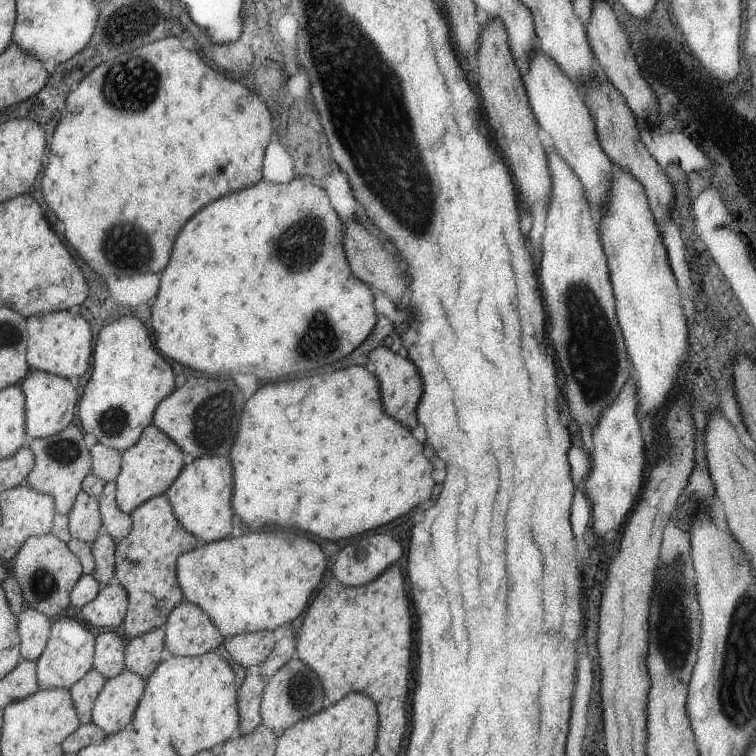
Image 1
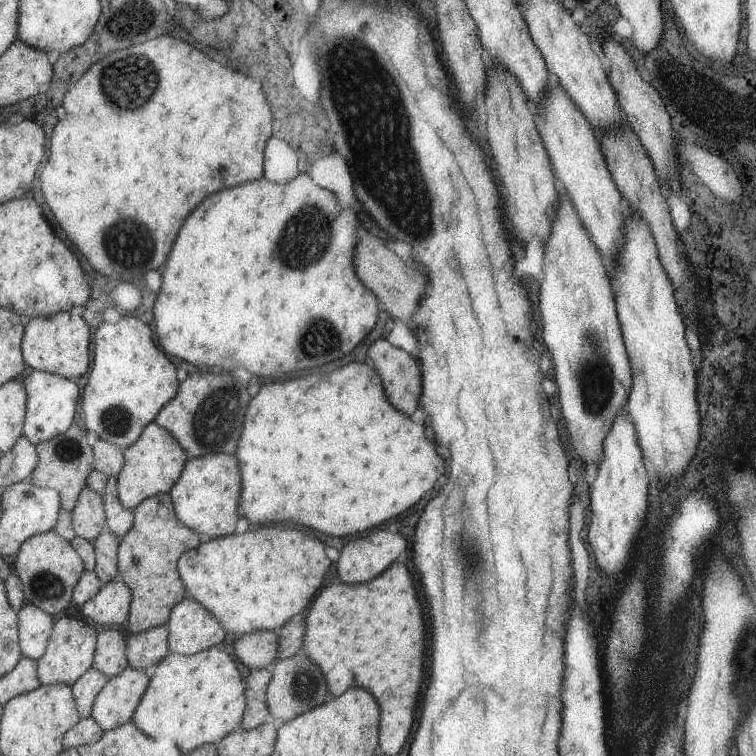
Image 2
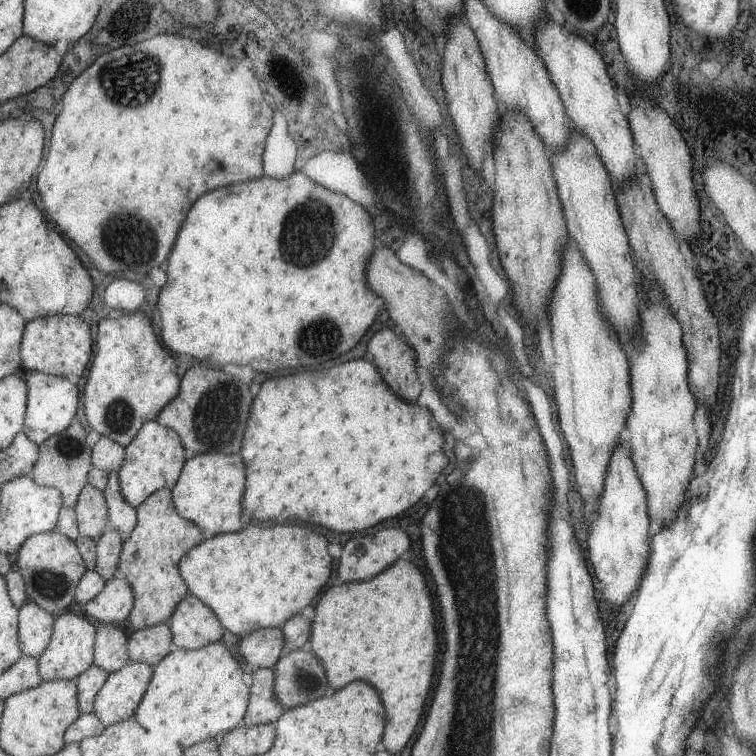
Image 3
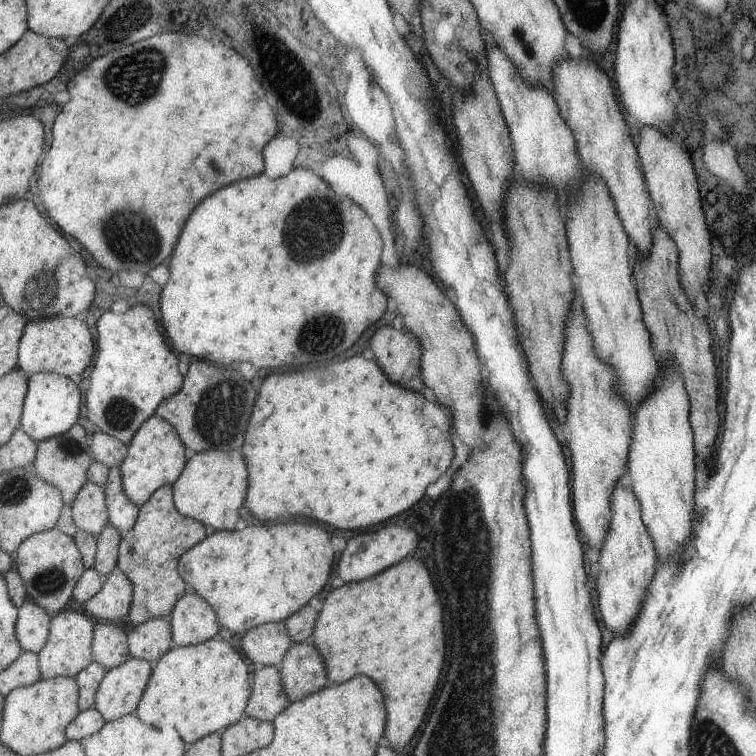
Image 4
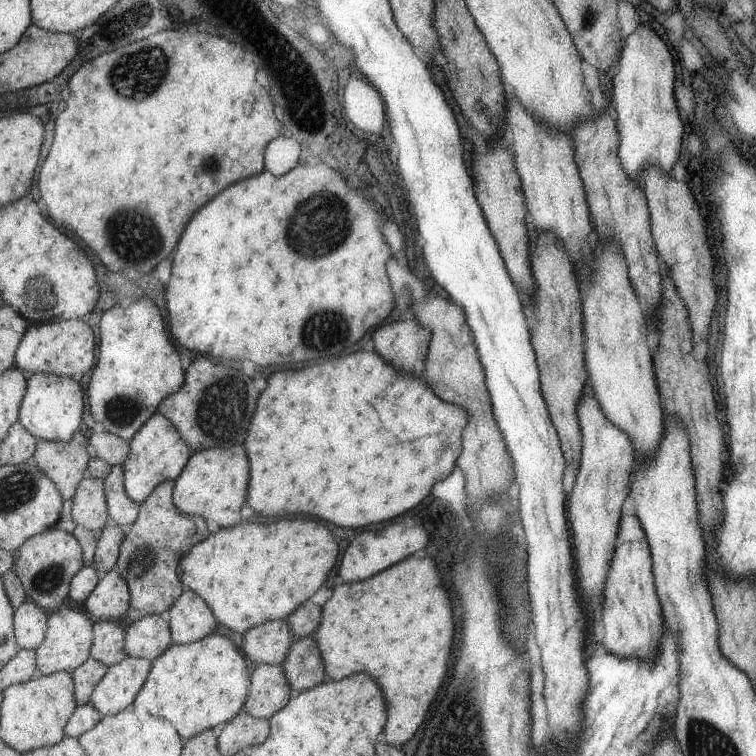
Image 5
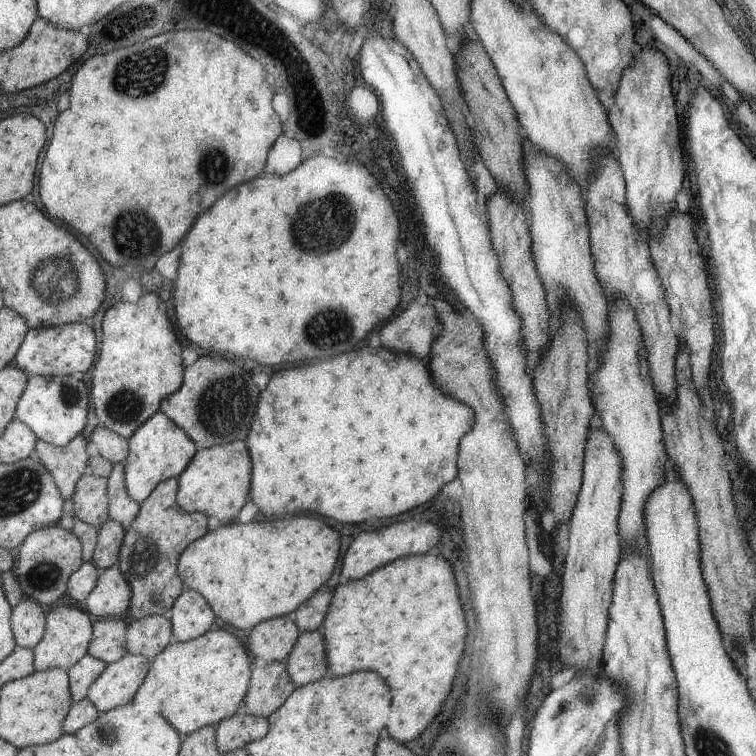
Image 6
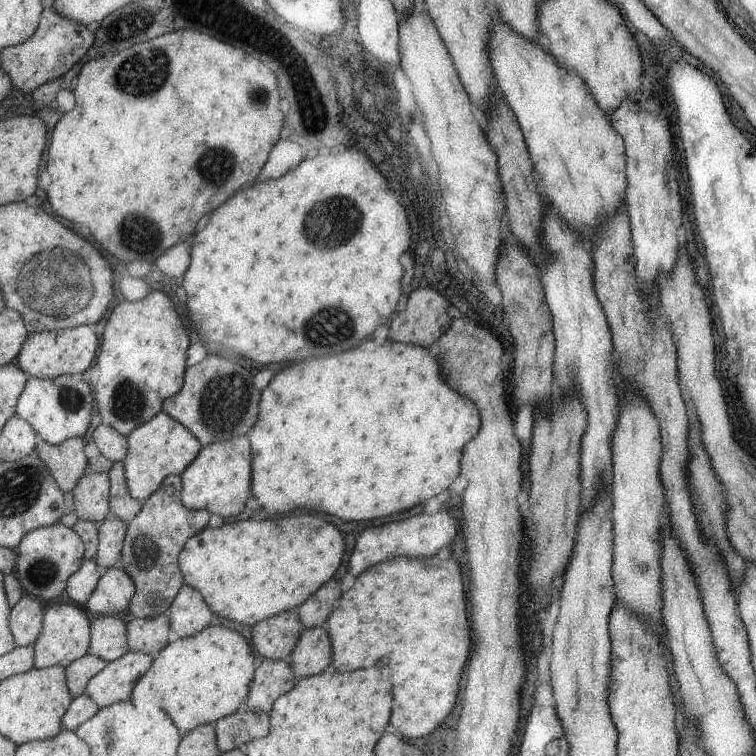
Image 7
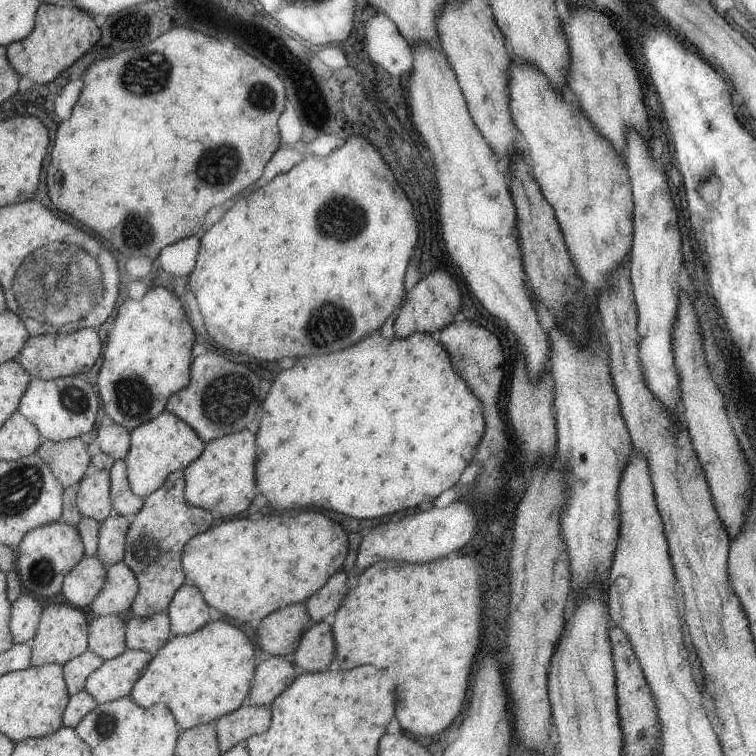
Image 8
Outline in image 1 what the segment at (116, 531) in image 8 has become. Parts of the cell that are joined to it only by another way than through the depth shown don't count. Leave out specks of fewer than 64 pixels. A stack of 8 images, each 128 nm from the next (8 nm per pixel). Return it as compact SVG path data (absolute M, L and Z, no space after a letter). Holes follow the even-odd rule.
M101 531L90 545L94 558L93 578L102 585L114 581L114 548L116 545L111 536Z

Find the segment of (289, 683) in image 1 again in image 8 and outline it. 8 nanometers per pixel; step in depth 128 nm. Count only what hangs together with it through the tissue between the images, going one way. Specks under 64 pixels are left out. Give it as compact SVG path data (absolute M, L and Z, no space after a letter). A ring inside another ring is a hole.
M313 623L301 635L297 648L293 652L293 664L305 673L316 673L328 670L328 664L334 658L335 645L332 630L327 624Z

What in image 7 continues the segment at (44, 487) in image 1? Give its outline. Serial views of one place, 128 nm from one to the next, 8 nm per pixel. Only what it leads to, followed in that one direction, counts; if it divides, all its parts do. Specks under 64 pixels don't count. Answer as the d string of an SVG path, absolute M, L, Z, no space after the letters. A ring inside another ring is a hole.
M71 437L56 445L46 443L43 439L36 441L34 454L43 461L63 493L71 492L83 475L87 461L83 446L82 437Z

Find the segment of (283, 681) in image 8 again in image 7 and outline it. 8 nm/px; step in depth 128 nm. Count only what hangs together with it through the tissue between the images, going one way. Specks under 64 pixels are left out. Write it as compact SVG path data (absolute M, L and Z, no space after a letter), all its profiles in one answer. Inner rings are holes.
M263 659L253 671L249 692L242 707L269 715L277 697L288 693L295 684L290 666L281 659Z

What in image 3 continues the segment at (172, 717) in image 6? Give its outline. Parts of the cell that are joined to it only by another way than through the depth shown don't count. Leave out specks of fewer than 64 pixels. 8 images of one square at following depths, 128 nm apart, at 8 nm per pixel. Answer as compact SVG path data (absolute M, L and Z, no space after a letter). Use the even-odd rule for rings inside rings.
M222 641L186 651L173 648L150 672L150 681L134 710L133 719L141 727L157 737L178 742L182 749L205 739L218 738L224 732L237 727L245 716L249 689L241 681L241 666L231 656Z

